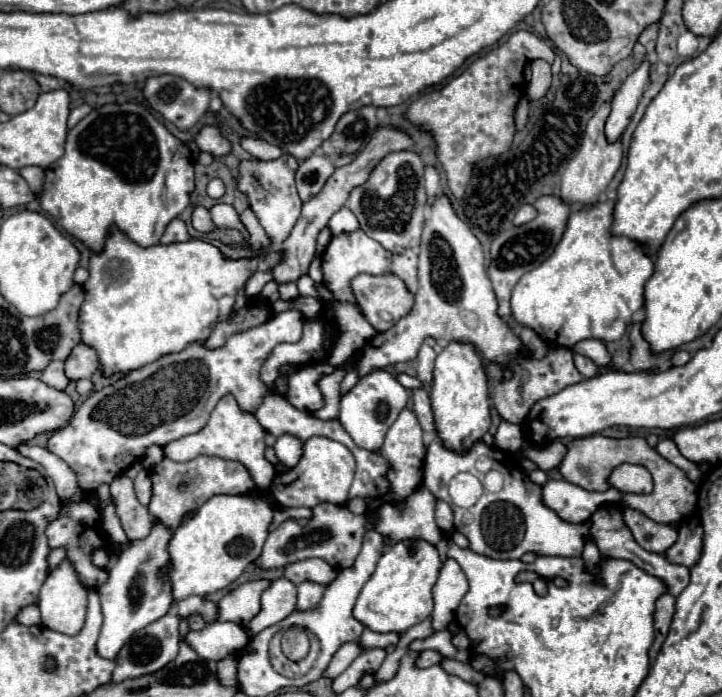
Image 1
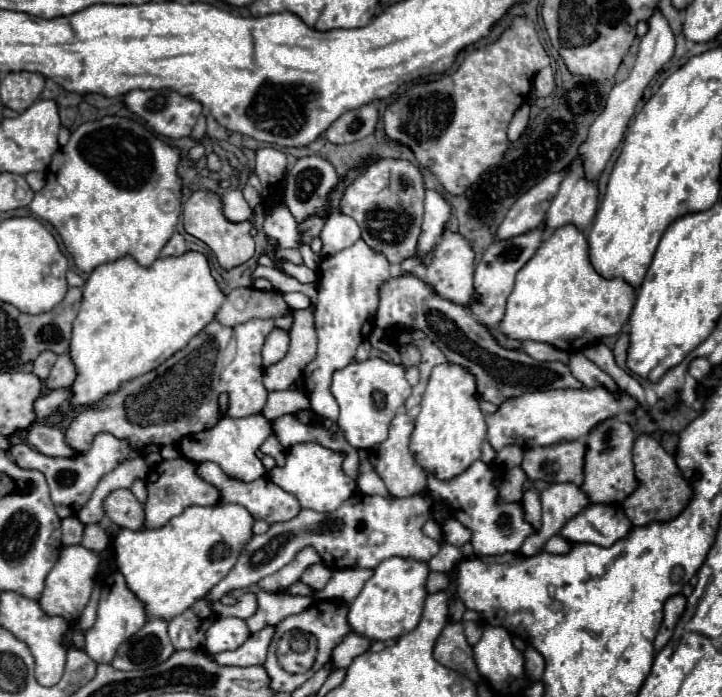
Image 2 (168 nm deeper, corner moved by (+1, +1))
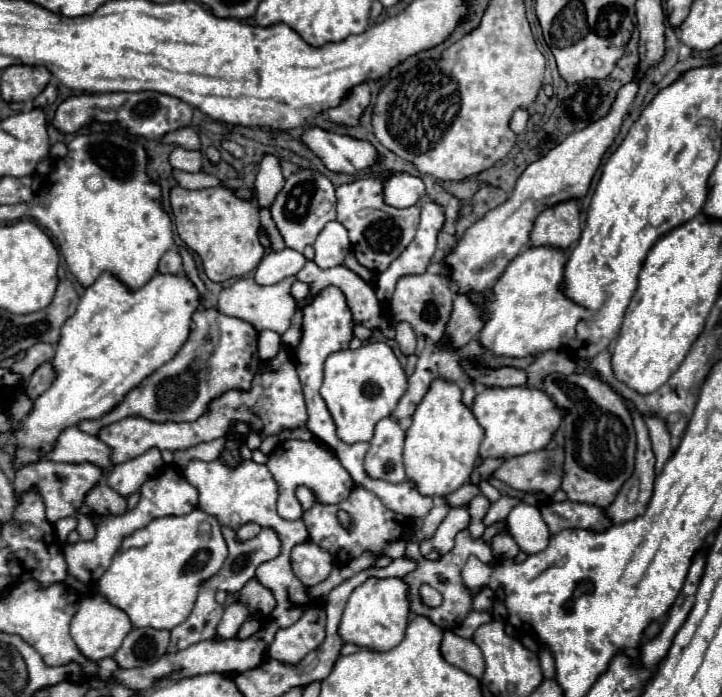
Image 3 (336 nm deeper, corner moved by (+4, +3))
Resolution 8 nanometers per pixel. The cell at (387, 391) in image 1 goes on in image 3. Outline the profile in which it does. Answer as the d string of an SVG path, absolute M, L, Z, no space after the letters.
M370 341L358 349L332 353L326 359L320 395L334 417L338 437L344 443L358 443L372 439L376 423L394 411L406 387L406 373L392 347L382 341Z

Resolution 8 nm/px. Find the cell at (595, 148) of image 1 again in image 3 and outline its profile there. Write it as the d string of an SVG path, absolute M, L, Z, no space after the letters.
M576 201L558 203L546 211L542 211L536 221L534 229L530 231L532 247L550 245L560 251L570 251L574 243L580 239L582 225L580 225L580 209Z

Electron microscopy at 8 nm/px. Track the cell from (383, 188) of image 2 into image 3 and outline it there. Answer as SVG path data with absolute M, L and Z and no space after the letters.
M362 177L336 189L336 219L348 229L352 253L372 273L382 273L414 239L420 223L420 207L394 209L382 201L382 177Z

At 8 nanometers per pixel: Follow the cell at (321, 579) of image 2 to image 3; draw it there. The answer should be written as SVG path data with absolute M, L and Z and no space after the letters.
M312 541L296 545L290 553L290 563L292 563L294 575L306 587L322 583L334 567L334 561L332 561L330 553L326 553L322 547L314 545Z

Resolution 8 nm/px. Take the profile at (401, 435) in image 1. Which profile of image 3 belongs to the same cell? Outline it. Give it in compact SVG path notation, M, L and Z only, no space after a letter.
M392 417L378 421L364 461L366 475L390 483L406 481L402 465L402 445L404 445L404 431L398 427L398 423Z

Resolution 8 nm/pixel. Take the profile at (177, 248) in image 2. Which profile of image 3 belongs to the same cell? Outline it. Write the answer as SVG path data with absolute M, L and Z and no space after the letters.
M168 251L168 253L160 259L158 273L170 273L170 275L182 273L182 261L180 261L180 255L178 255L176 251Z

